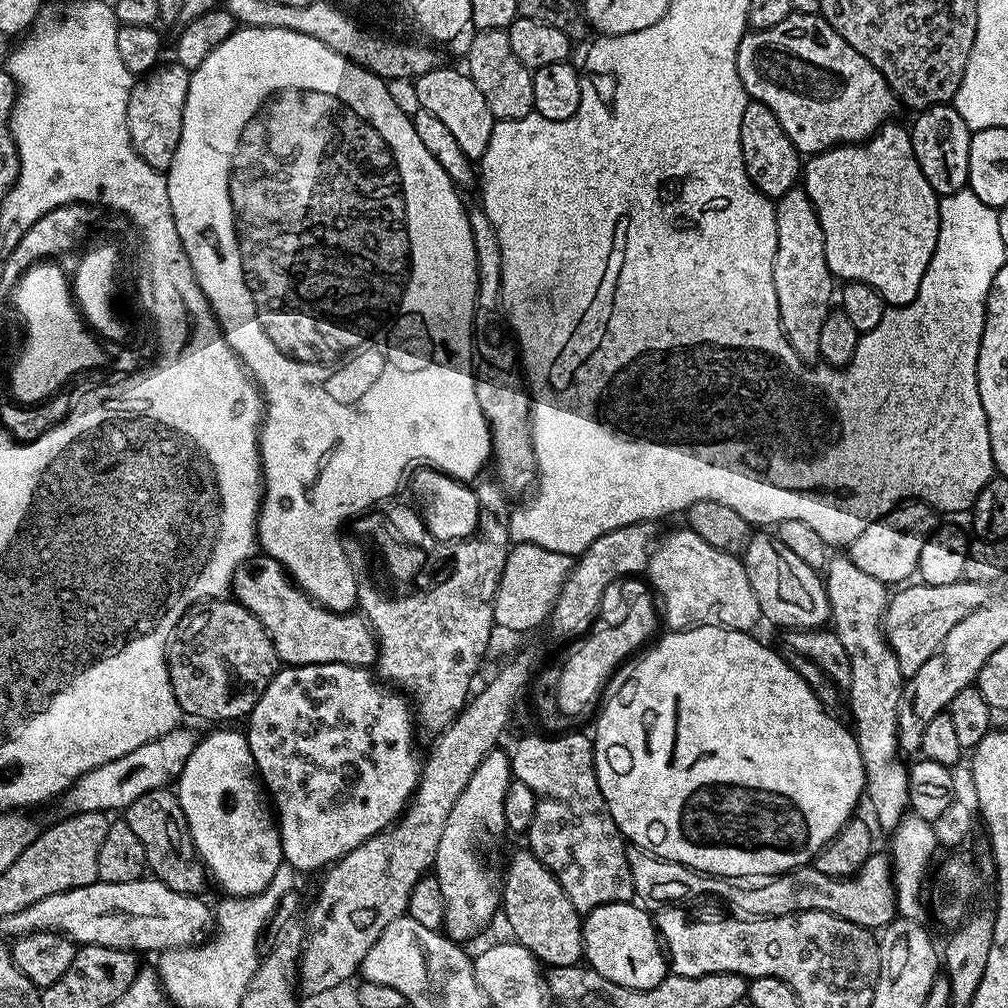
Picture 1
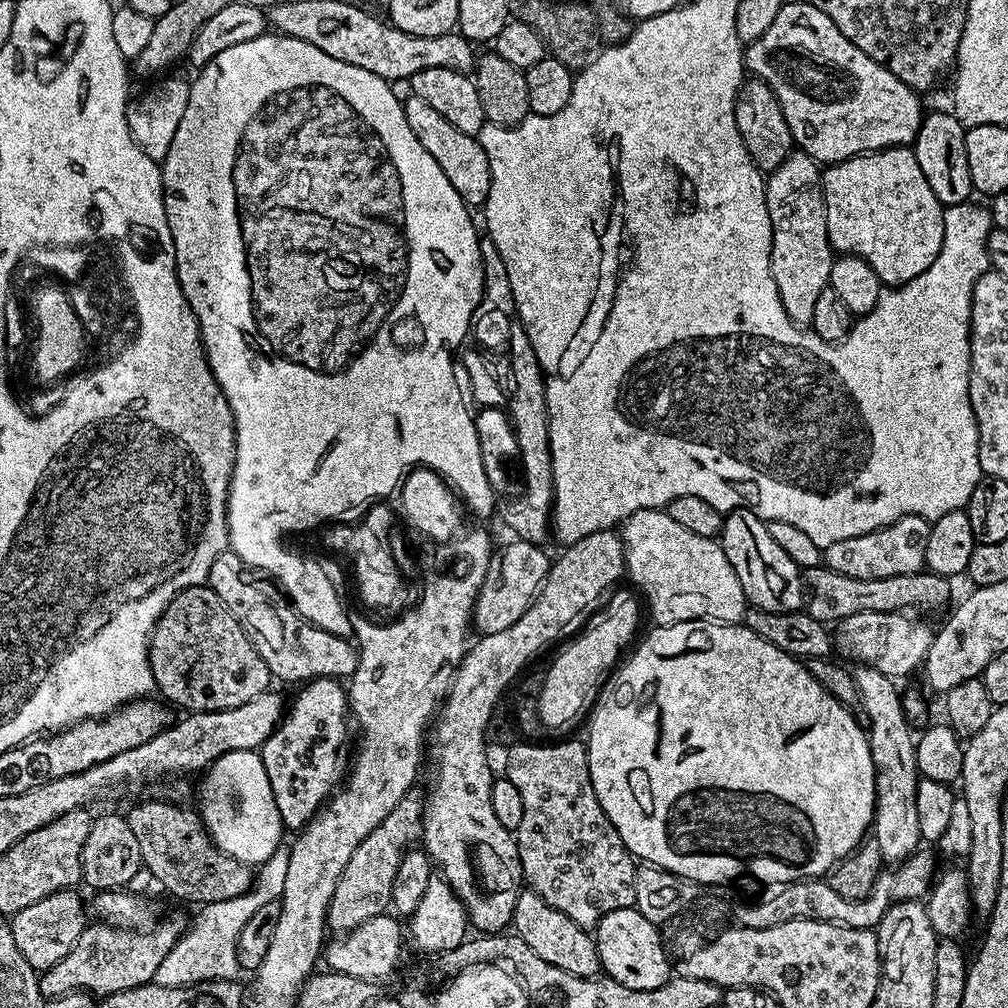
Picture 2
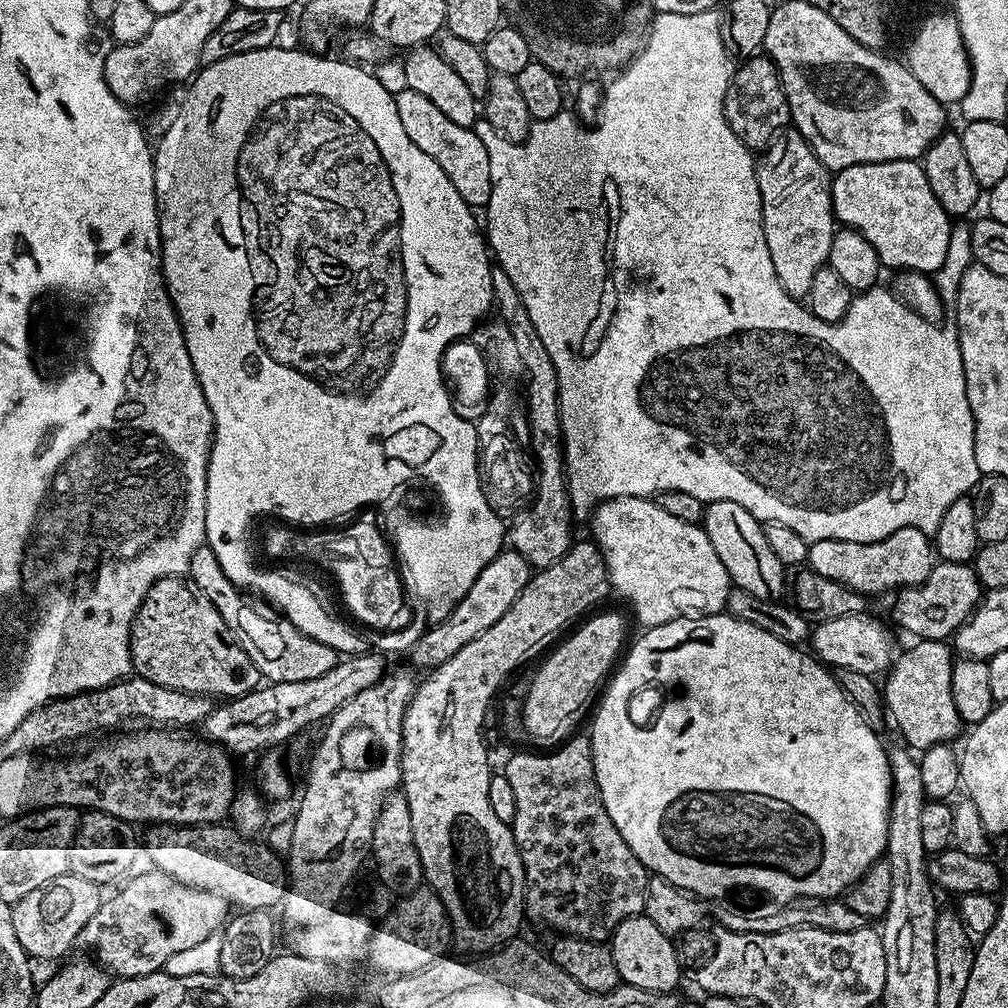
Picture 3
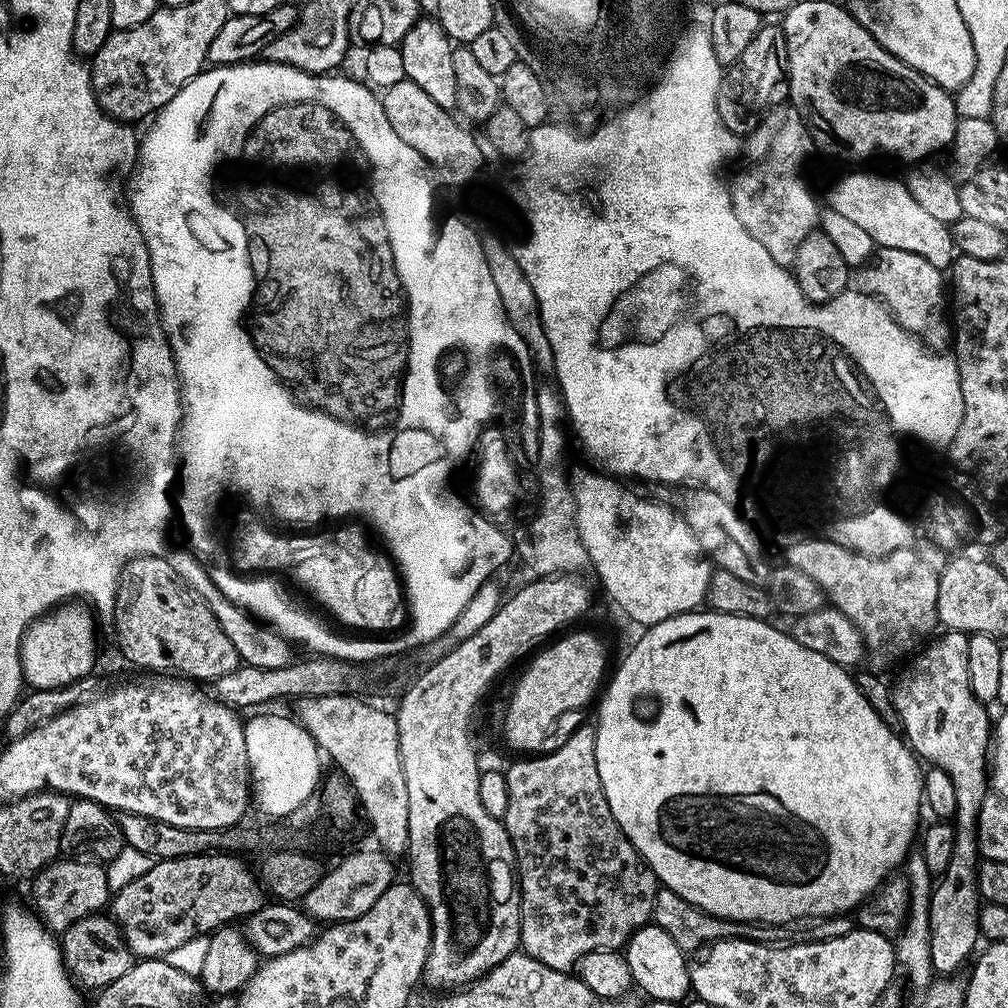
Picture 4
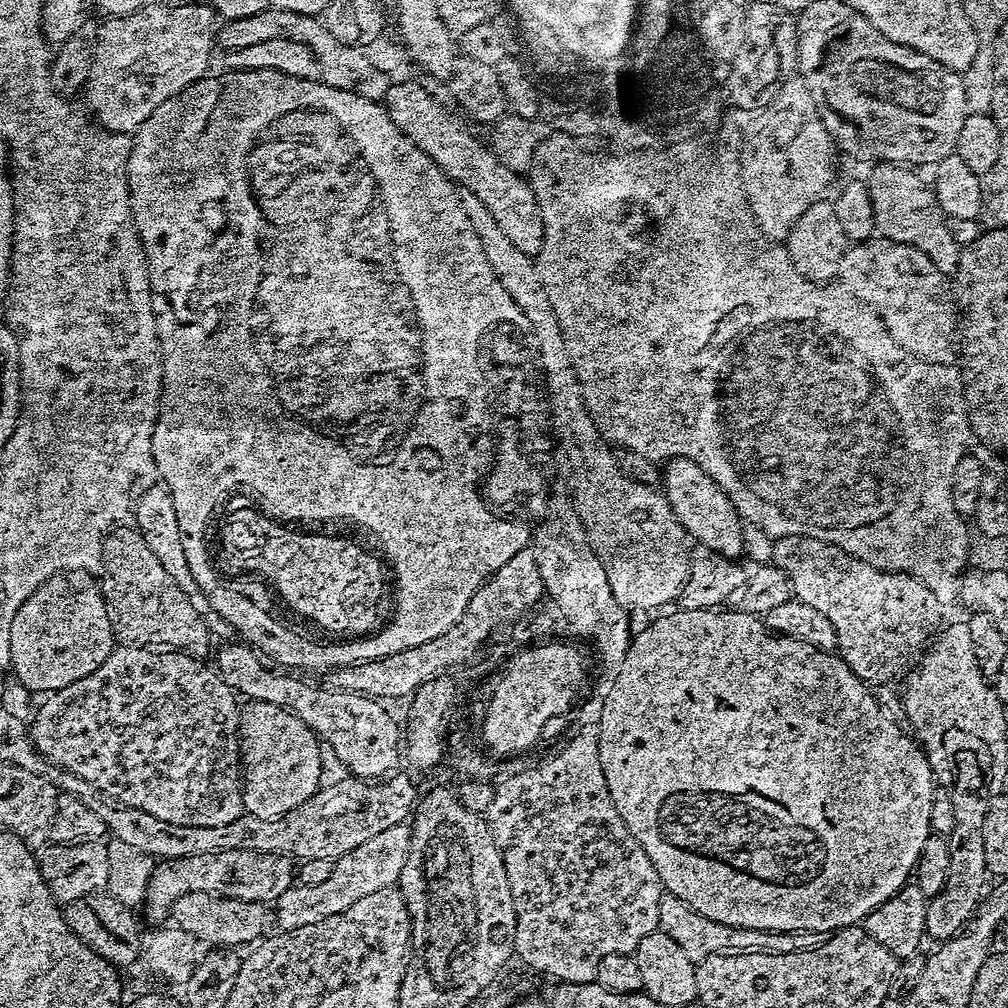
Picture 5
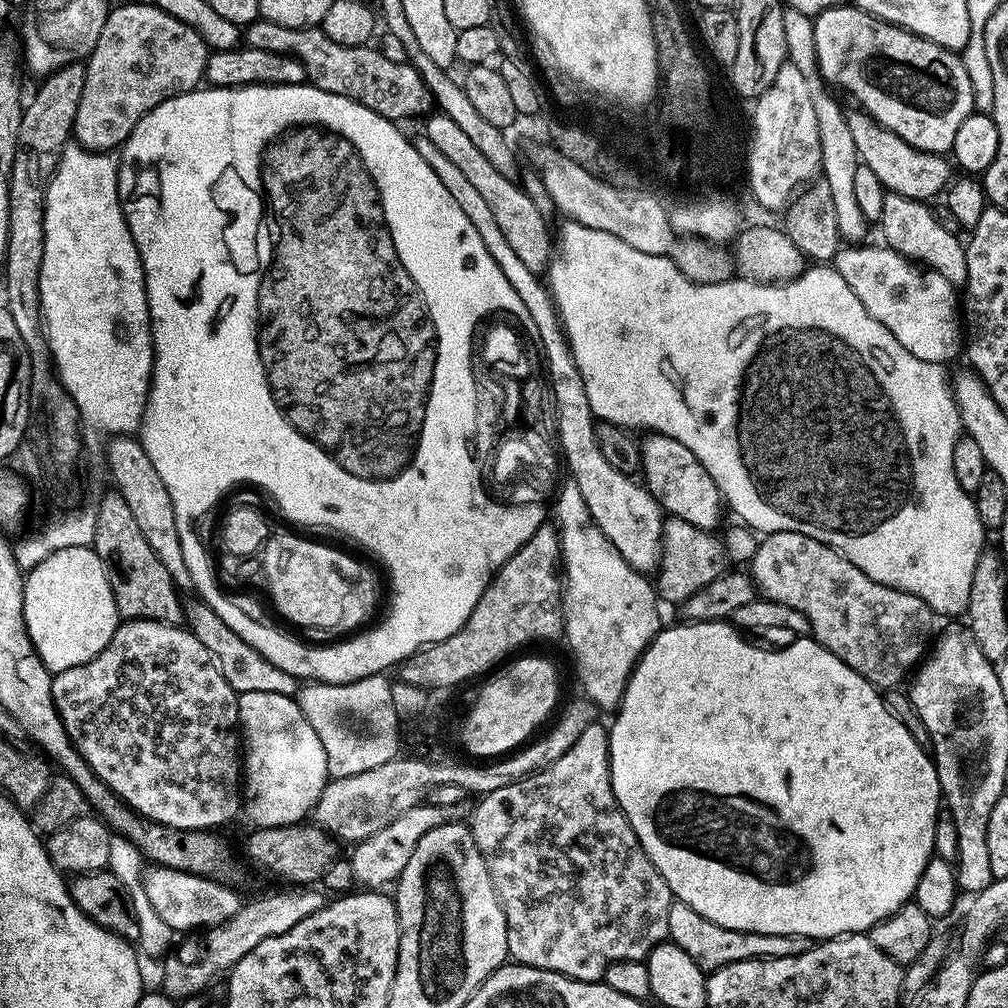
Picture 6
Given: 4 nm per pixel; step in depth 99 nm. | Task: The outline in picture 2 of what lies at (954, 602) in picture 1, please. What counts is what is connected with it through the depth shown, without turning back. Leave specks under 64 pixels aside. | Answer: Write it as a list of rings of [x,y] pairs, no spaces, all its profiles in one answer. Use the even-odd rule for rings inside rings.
[[[896,611],[862,612],[846,617],[834,628],[835,651],[841,652],[845,656],[843,657],[845,661],[857,660],[855,662],[857,665],[882,670],[882,674],[887,676],[893,678],[908,676],[915,668],[917,671],[923,665],[934,635],[933,625],[928,625],[926,621],[919,620],[916,616],[920,617],[907,611]]]

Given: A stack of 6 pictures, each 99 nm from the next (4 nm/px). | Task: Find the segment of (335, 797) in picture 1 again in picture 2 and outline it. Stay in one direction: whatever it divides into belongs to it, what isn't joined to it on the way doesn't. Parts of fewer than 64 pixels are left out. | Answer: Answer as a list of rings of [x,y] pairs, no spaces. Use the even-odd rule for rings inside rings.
[[[325,678],[307,681],[301,688],[304,689],[297,694],[293,704],[291,701],[279,727],[258,749],[262,766],[266,766],[266,778],[270,778],[270,790],[274,790],[274,802],[278,802],[278,814],[282,814],[282,822],[288,830],[299,830],[307,826],[346,776],[344,743],[348,740],[348,724],[350,728],[350,705],[345,685],[339,679]]]

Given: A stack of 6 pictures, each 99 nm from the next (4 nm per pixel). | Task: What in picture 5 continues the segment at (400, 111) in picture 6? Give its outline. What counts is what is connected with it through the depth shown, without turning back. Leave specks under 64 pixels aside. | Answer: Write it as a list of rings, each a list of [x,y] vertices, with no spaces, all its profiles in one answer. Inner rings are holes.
[[[271,6],[258,14],[250,14],[250,18],[234,18],[224,20],[218,28],[218,44],[225,53],[245,49],[246,46],[274,39],[289,39],[290,42],[301,43],[312,52],[320,67],[319,79],[323,83],[338,90],[346,90],[350,94],[358,94],[367,100],[383,101],[388,95],[390,76],[374,66],[363,48],[346,46],[326,30],[323,19],[310,14],[294,14],[290,10],[278,10]]]

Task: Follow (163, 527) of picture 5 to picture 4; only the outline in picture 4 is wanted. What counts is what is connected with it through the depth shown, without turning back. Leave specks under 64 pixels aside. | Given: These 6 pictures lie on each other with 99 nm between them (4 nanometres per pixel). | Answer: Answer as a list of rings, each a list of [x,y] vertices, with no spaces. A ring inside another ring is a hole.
[[[191,550],[170,552],[166,556],[170,566],[174,566],[178,578],[182,578],[182,582],[186,582],[186,586],[190,586],[190,590],[194,590],[194,594],[198,594],[198,598],[202,598],[202,602],[206,602],[206,606],[210,606],[210,614],[214,614],[214,618],[218,618],[218,626],[222,626],[226,638],[230,638],[230,643],[233,644],[234,650],[238,650],[244,664],[255,668],[274,670],[275,668],[284,668],[292,663],[294,659],[293,645],[283,640],[281,636],[277,636],[271,628],[253,618],[234,602],[230,602],[230,598],[226,598],[226,594],[222,594],[222,590],[218,590],[218,586],[214,586],[214,578],[210,578],[208,567],[197,558],[195,552]]]

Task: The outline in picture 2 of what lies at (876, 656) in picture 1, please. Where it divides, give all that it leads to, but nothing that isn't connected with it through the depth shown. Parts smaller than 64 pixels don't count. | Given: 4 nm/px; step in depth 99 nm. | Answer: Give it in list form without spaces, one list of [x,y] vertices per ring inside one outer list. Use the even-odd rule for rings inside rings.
[[[867,666],[857,667],[854,675],[866,710],[868,745],[876,771],[876,815],[872,817],[870,836],[878,842],[885,865],[895,866],[907,860],[922,844],[916,797],[922,777],[916,765],[914,732],[908,729],[910,721],[904,712],[902,692],[896,689],[897,681],[893,677]]]

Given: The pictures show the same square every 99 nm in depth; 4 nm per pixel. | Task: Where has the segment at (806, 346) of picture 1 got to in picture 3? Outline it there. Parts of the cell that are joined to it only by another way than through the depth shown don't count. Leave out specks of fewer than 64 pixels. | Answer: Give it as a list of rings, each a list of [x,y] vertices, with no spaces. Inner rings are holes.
[[[784,130],[773,136],[772,143],[763,149],[761,156],[764,157],[761,160],[759,157],[756,164],[756,177],[758,178],[758,190],[762,194],[762,218],[764,219],[766,246],[770,250],[770,262],[774,262],[774,274],[778,274],[778,282],[782,282],[782,290],[786,290],[786,294],[790,294],[791,296],[804,298],[807,297],[810,290],[810,282],[814,278],[816,271],[827,265],[828,255],[830,254],[830,242],[834,238],[836,231],[838,231],[838,221],[832,215],[832,176],[830,175],[830,169],[816,157],[808,141],[802,138],[802,134],[795,130]]]

